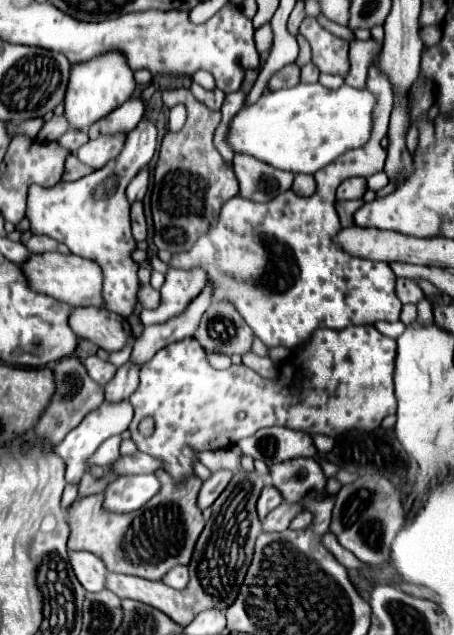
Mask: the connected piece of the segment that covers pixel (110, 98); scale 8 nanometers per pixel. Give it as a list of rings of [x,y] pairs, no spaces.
[[[116,52],[72,66],[70,84],[64,98],[64,118],[68,120],[68,128],[86,132],[96,120],[124,104],[132,96],[134,86],[136,82],[132,70],[128,68],[128,64],[124,64],[124,56],[116,56]]]

